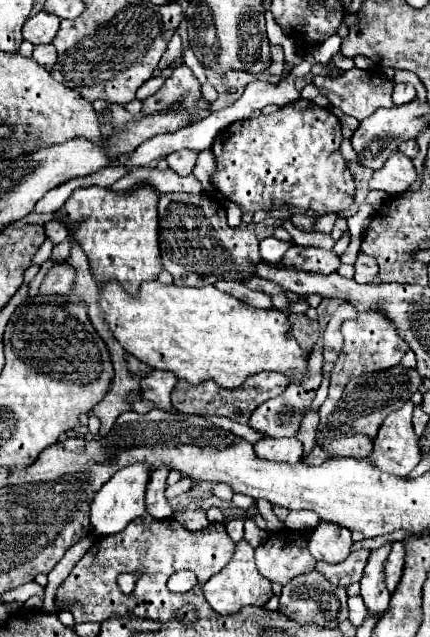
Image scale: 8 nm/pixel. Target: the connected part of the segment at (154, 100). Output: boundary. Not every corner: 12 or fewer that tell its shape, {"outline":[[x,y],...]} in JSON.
{"outline":[[183,64],[143,102],[143,114],[169,110],[173,102],[211,114],[201,84]]}

